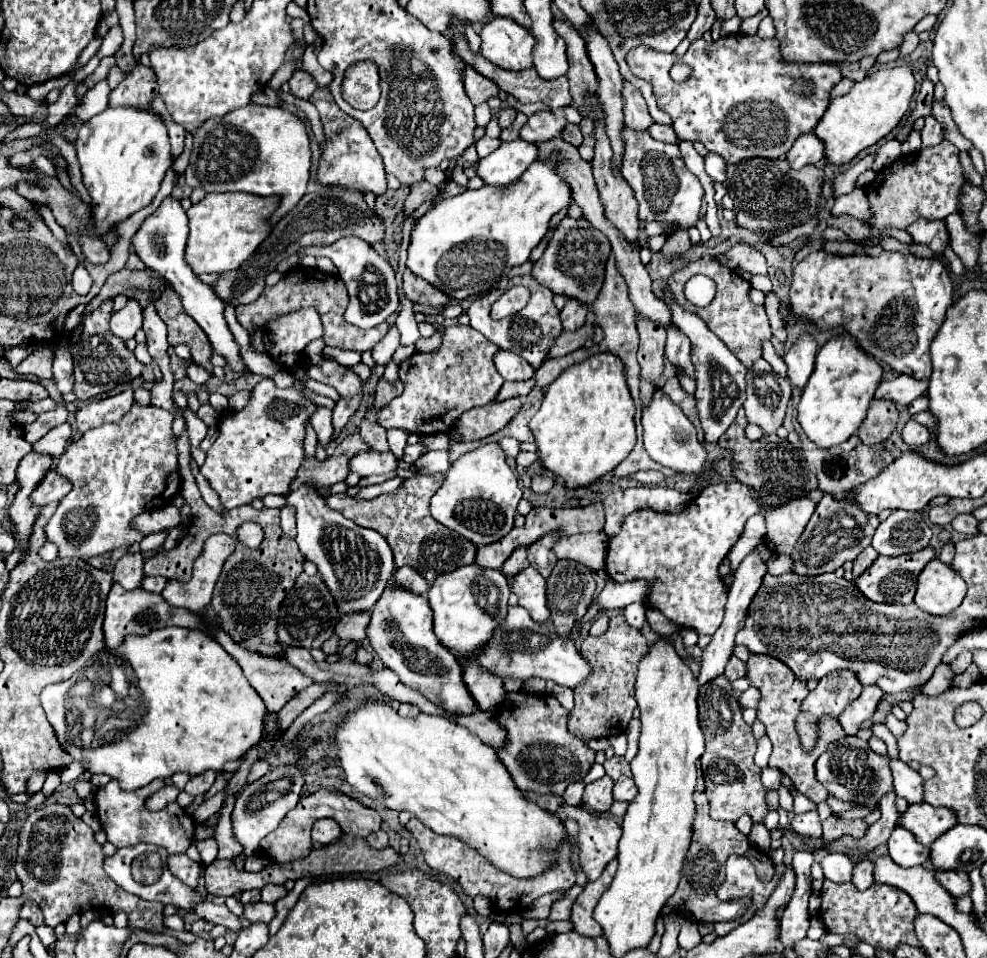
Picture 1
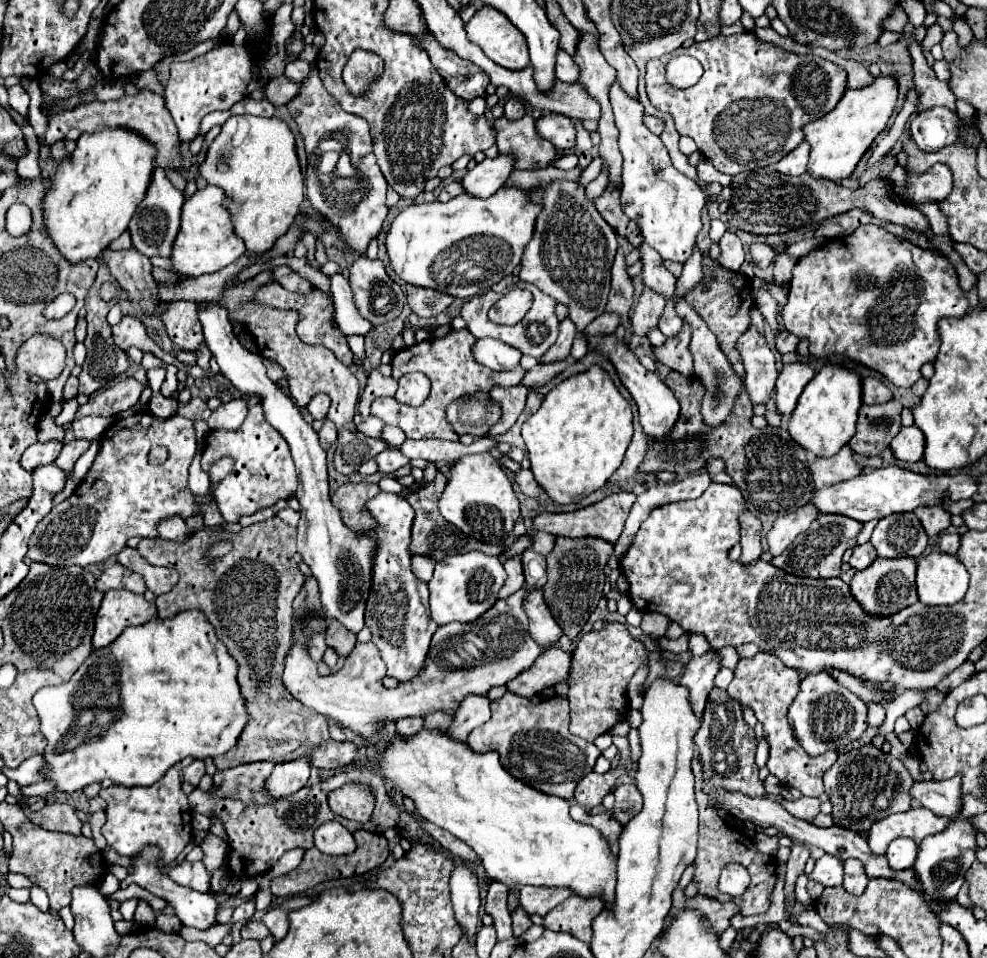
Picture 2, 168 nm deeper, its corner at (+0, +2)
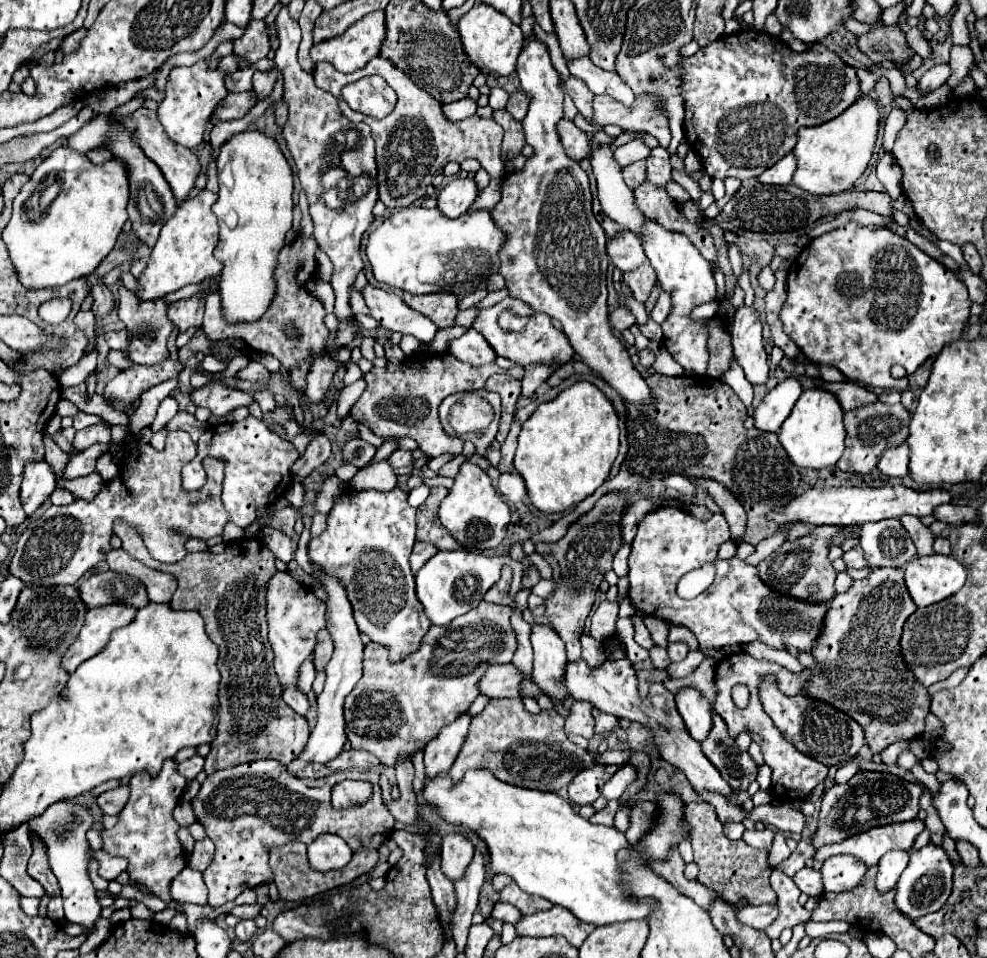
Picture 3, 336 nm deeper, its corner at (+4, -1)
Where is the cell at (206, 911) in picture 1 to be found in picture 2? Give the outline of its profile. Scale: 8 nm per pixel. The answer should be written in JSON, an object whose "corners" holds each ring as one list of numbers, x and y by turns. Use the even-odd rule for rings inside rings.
{"corners":[[251,920,249,924,245,924,243,928,241,928,241,938,253,938,253,940,263,940,263,938,267,938,271,932,265,928,265,924,261,924,259,920]]}

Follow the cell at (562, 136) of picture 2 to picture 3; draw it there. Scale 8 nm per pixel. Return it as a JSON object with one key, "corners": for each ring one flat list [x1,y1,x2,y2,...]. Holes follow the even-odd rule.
{"corners":[[561,119,561,121,557,123,557,133,559,133,559,137,561,137,561,143,563,143,565,153,567,153,571,159,581,161,581,159,587,155,587,151,589,151,589,137,587,137,581,129,577,129,577,127,573,125,573,121]]}

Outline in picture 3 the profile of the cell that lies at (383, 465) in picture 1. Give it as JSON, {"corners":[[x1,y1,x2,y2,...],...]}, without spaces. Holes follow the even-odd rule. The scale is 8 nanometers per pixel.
{"corners":[[393,451,387,461,393,467,393,471,397,471,397,475,409,475,413,471,411,451]]}

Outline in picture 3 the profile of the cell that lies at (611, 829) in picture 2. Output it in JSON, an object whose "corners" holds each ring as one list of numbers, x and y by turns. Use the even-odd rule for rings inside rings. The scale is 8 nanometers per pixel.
{"corners":[[610,800,607,807,605,807,603,811,597,811,595,815,591,815,591,817,589,817,589,821,591,821,591,823,595,823,595,825,607,825,607,827,611,827,611,825,613,825,613,817,615,816,618,808,618,800]]}

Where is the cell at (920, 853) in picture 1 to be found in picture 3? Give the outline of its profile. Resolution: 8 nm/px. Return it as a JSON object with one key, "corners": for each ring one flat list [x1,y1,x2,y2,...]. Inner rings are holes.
{"corners":[[893,849,887,855,883,855,881,861,879,861,877,889,879,891,889,891,891,887,895,887,903,869,907,867,907,861,909,861,909,853,901,851,901,849]]}

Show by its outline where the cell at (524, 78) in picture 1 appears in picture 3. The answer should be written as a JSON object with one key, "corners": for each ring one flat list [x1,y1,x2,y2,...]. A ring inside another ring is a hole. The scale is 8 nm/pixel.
{"corners":[[607,95,595,97,591,123,597,127,617,125,625,131,645,131,653,135,661,143,661,147,667,147,671,139,667,119,665,115,661,115,661,111,657,111,653,99,637,97,633,107,625,107,615,99,609,99]]}

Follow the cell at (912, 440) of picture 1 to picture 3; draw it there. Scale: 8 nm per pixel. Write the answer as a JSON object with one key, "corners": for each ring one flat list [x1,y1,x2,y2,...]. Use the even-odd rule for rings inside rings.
{"corners":[[905,441,897,447,889,447,877,463,877,469,887,477,905,477,909,471,909,443]]}

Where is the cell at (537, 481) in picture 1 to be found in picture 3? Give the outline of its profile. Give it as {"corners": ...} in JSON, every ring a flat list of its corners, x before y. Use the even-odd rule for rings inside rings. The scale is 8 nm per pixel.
{"corners":[[501,473,499,475,499,493,511,503,519,503,519,501,525,501,527,487,519,473]]}

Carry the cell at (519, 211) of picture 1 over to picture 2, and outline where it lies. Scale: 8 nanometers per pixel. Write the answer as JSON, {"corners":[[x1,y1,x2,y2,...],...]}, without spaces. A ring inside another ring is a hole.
{"corners":[[503,154,495,160,485,158,461,178,465,194,445,204,425,202,403,208,385,236,387,256,395,274,407,284,433,288,455,298,487,292,511,274,521,262,523,248,531,240,535,218,541,212,541,206,531,204,527,190,501,188,513,172,513,162,513,156]]}

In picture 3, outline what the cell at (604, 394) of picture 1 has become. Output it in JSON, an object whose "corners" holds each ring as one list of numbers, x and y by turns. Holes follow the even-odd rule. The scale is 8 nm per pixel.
{"corners":[[577,381,553,401,541,403,523,423,515,469,525,479,527,497,541,513,563,513,581,503,609,477,619,453,619,417,613,403,589,381]]}

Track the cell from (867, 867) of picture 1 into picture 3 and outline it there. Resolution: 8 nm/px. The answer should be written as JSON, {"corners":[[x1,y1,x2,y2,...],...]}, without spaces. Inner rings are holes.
{"corners":[[833,855,823,863,821,873,825,891,843,893,861,885,863,875,867,873,867,865,853,855]]}

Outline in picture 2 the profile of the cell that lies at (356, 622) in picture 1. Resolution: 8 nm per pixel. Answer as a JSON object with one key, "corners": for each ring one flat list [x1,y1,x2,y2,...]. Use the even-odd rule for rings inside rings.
{"corners":[[329,620,329,628,325,632,327,646,337,652,337,656,347,656,353,646,357,644,357,636,349,630,345,630,337,620]]}

